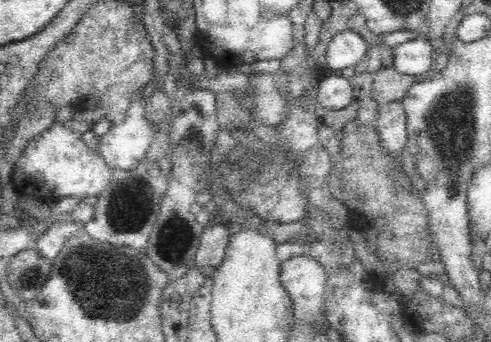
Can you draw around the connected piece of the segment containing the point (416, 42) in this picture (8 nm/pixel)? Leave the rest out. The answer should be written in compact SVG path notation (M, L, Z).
M417 36L392 47L394 69L401 74L419 76L429 69L435 69L434 50L436 46L425 36Z

